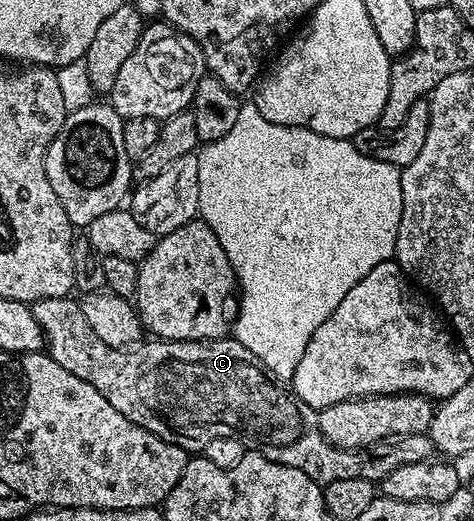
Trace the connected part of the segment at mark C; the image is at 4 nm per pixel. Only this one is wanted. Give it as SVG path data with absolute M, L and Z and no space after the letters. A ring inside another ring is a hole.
M72 297L63 299L40 299L31 304L34 317L40 328L44 330L46 353L62 369L74 373L74 377L82 377L122 417L126 417L134 425L154 433L159 439L179 440L179 435L188 439L207 441L214 437L238 437L251 450L258 451L270 461L278 461L282 465L290 465L294 469L302 469L306 477L321 485L334 481L365 478L366 481L379 484L394 469L401 465L418 465L418 461L432 461L438 452L434 441L426 433L418 435L397 435L383 439L373 447L351 451L335 447L326 437L322 437L320 416L317 408L306 405L295 394L283 391L252 358L250 349L243 347L234 337L222 339L165 339L163 341L141 342L131 349L111 347L101 341L87 324L79 302Z

